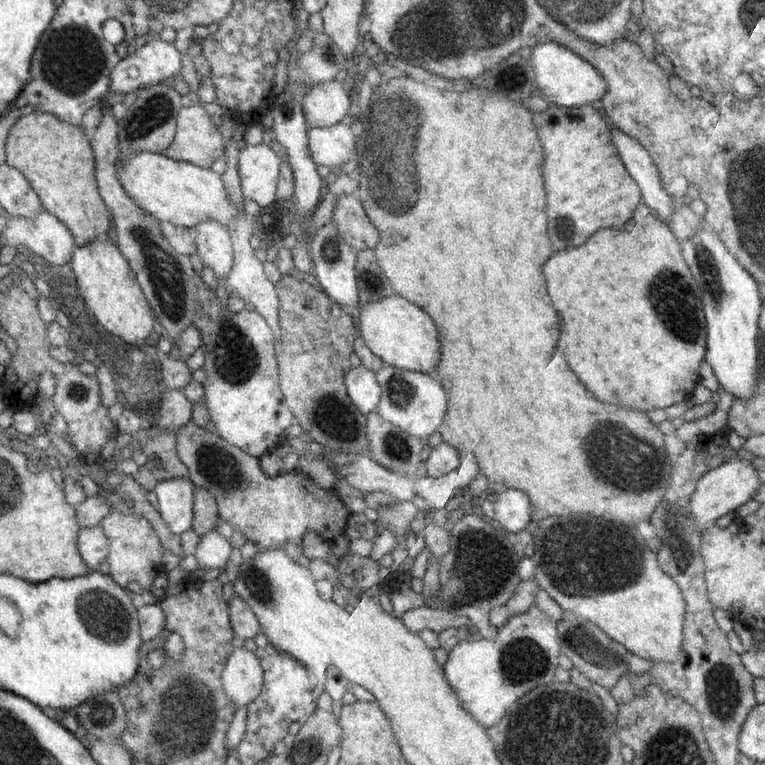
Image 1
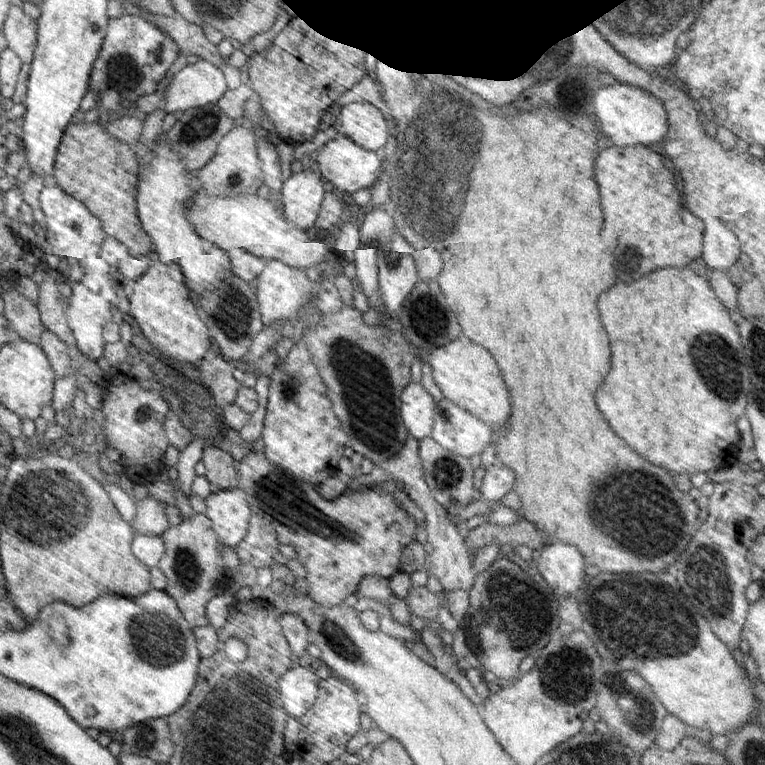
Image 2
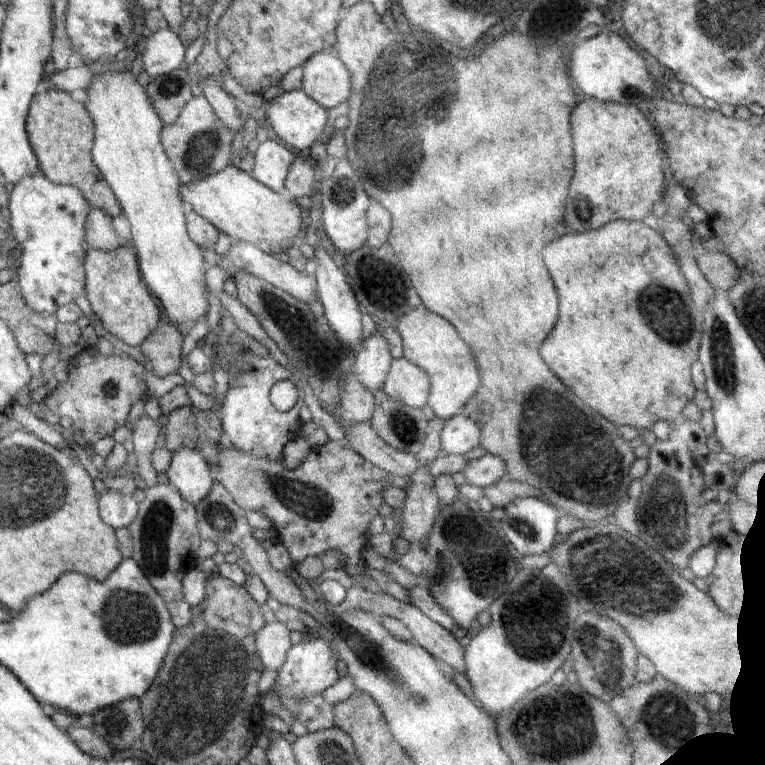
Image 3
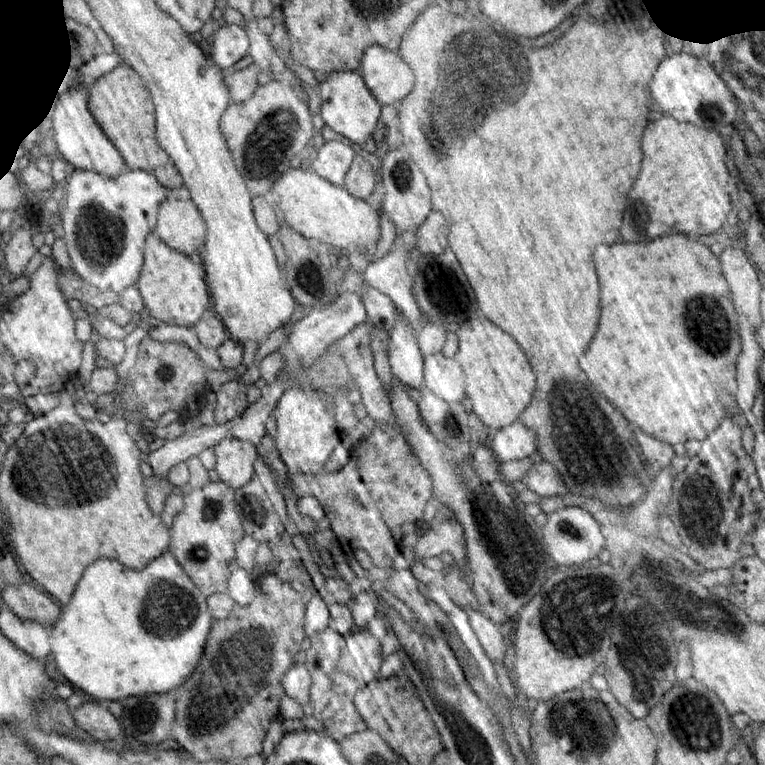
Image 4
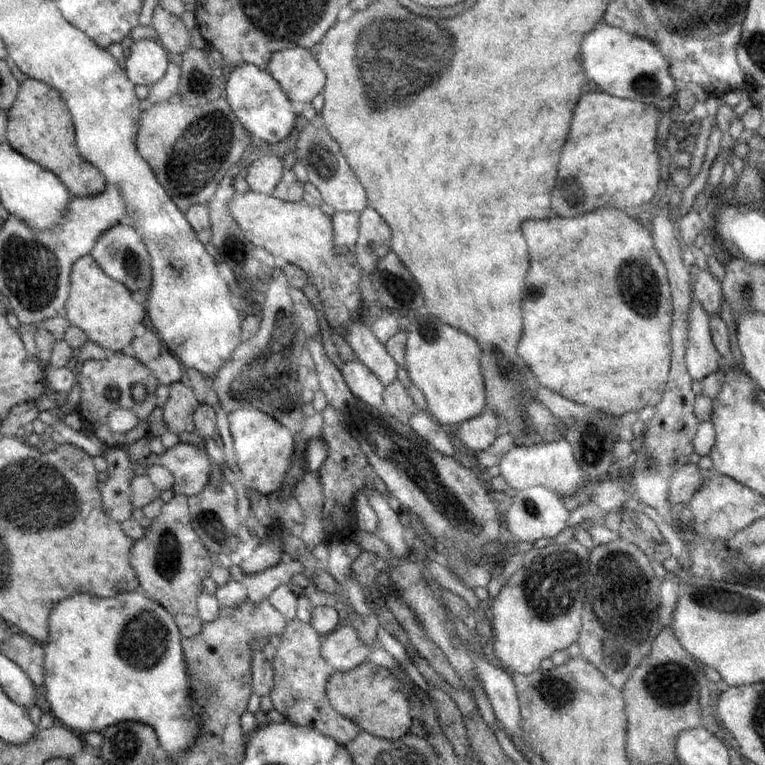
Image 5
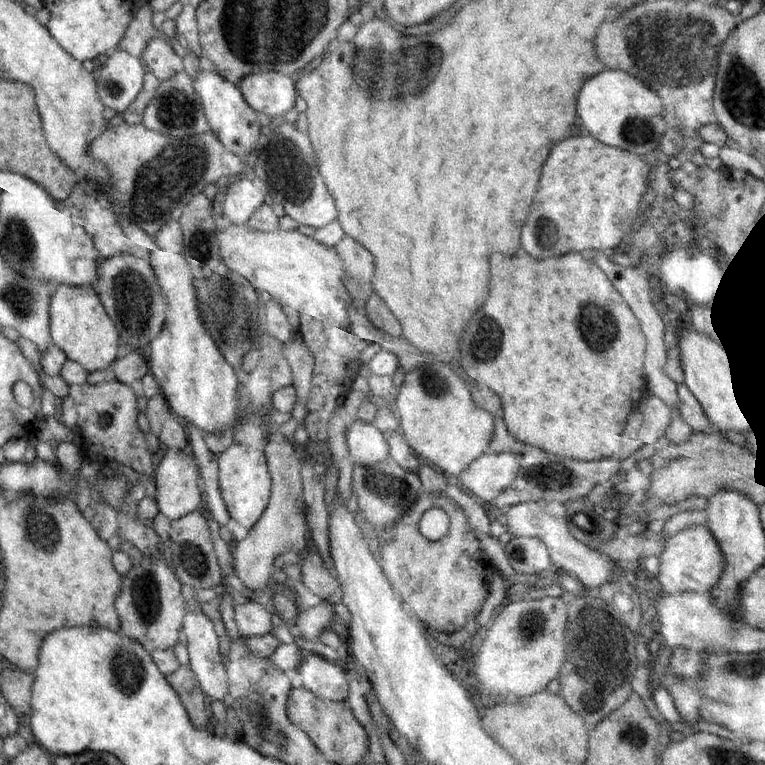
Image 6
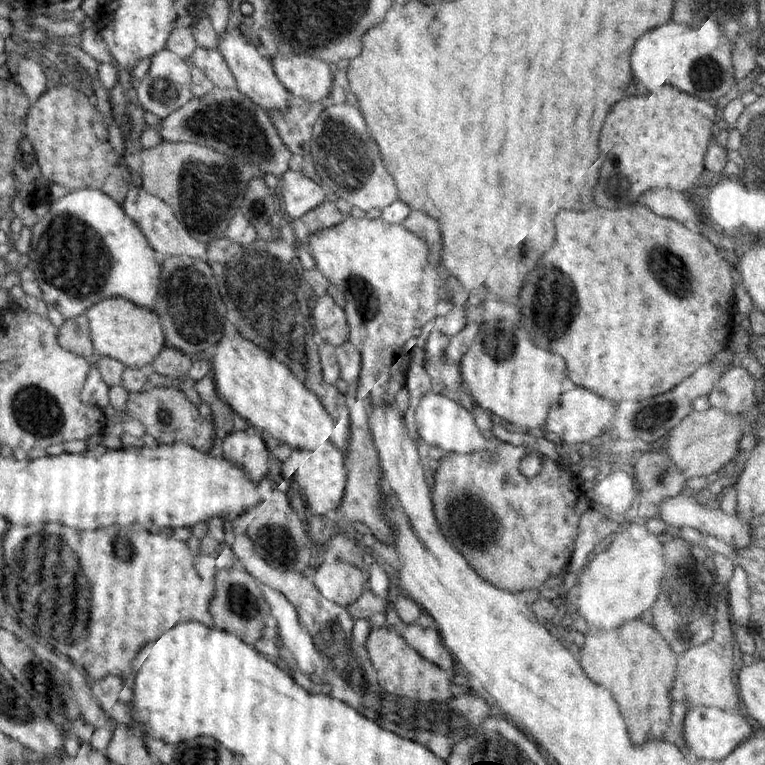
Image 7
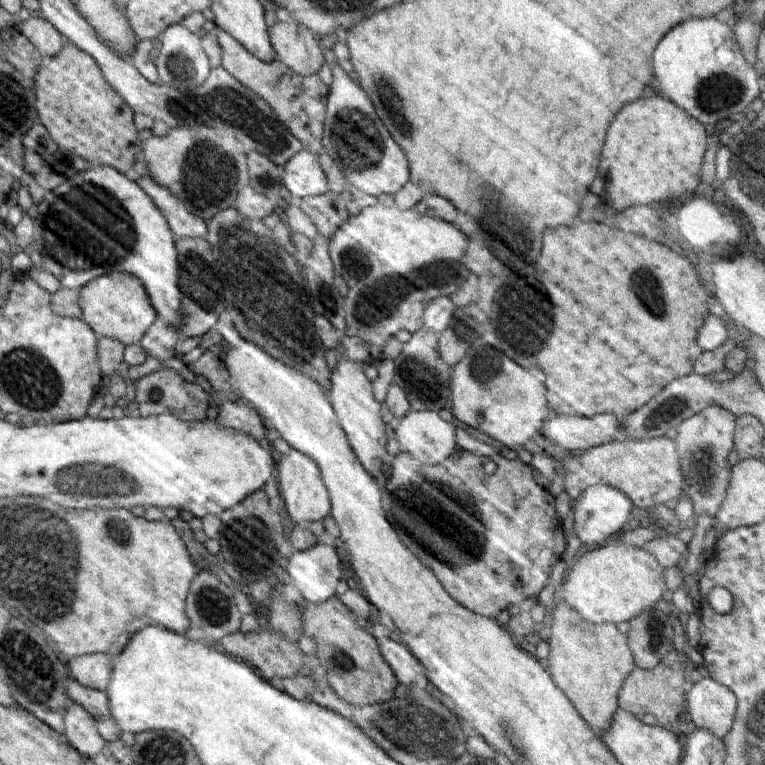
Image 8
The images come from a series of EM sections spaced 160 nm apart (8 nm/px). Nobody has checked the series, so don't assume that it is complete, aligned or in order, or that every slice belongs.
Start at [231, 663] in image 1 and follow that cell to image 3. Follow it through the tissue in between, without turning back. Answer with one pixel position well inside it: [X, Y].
[274, 640]

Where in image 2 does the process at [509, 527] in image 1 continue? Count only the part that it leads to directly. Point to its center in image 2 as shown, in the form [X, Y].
[563, 568]

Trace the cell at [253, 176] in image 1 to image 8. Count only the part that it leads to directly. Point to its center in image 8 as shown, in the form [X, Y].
[305, 177]

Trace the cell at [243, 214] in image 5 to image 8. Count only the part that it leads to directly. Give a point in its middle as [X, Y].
[396, 262]

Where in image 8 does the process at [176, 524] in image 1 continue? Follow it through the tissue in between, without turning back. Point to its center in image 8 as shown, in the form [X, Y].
[240, 415]

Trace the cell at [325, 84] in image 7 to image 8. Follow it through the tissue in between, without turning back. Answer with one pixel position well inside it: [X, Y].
[293, 44]

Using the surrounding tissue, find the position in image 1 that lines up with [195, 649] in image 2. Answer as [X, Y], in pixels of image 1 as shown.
[151, 629]

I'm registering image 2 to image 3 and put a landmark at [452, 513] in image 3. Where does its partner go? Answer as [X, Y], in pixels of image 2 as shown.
[494, 554]

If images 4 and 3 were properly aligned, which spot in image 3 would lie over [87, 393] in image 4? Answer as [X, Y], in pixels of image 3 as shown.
[44, 413]

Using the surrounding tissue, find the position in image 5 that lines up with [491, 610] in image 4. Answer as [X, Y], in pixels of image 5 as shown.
[453, 599]

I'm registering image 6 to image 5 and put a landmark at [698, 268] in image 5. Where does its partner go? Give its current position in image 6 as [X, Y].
[660, 316]

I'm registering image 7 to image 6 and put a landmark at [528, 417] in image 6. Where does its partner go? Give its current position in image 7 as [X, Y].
[586, 362]

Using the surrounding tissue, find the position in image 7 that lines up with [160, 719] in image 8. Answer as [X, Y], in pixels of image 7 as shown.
[208, 729]

